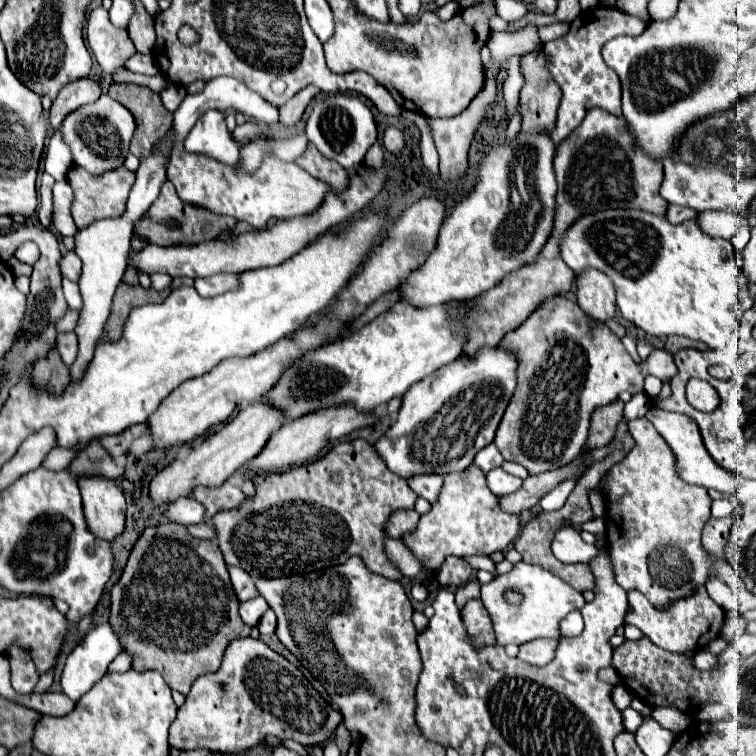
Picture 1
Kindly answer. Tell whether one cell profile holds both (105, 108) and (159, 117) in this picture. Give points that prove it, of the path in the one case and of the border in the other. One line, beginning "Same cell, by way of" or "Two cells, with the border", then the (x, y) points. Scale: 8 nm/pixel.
Two cells, with the border (106, 91), (113, 100), (123, 104), (133, 114), (135, 119), (136, 128), (130, 143), (130, 153)

